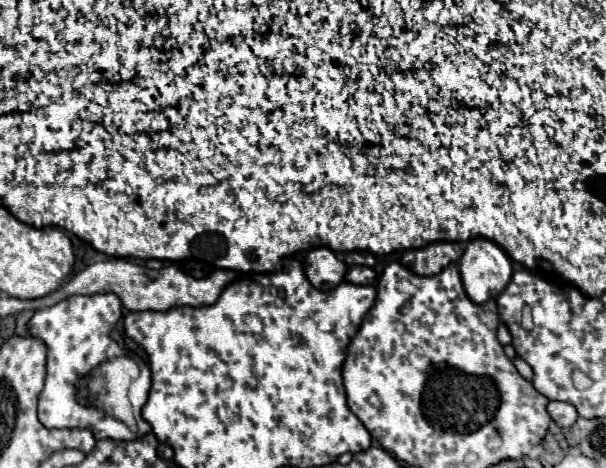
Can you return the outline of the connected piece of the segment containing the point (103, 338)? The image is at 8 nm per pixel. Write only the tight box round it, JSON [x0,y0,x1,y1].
[27,292,151,440]

